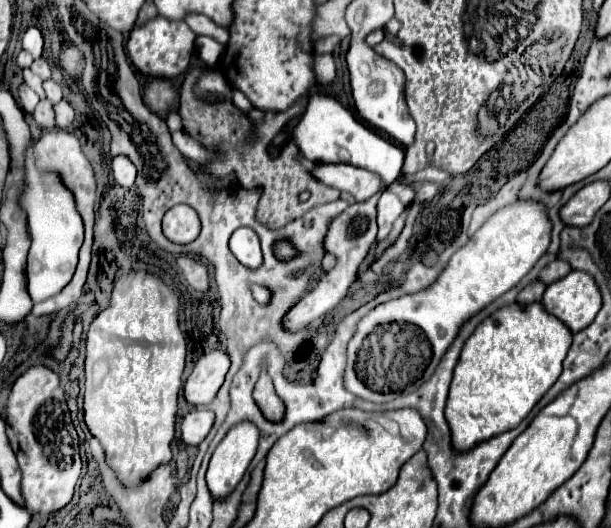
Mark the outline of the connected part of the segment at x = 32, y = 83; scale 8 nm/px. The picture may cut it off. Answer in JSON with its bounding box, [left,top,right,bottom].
[23,69,45,99]

